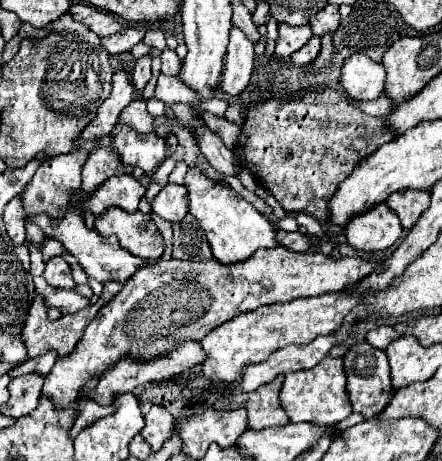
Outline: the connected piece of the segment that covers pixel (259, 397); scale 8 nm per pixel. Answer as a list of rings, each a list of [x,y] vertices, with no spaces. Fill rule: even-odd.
[[[277,376],[273,382],[263,384],[251,394],[231,394],[223,398],[223,410],[245,408],[251,430],[263,430],[269,426],[287,424],[287,414],[279,404],[279,390],[283,376]]]

